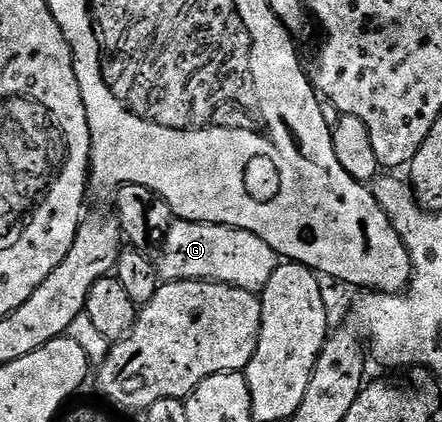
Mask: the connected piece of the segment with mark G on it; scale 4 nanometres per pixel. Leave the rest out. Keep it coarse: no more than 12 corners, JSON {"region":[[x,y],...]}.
{"region":[[178,219],[162,281],[214,280],[256,293],[281,263],[250,231]]}

